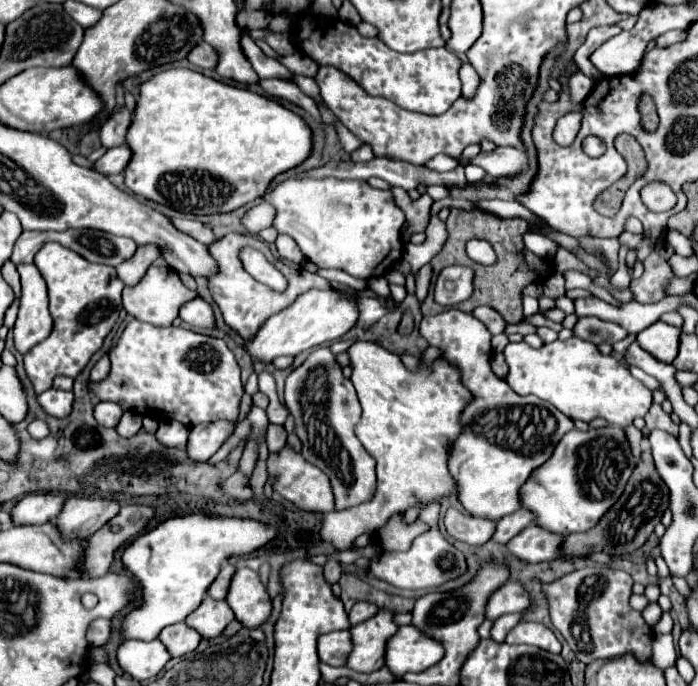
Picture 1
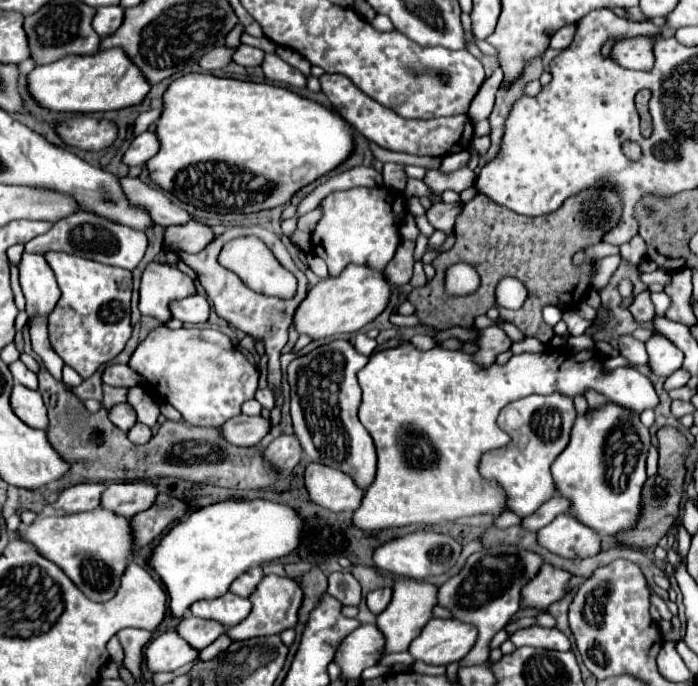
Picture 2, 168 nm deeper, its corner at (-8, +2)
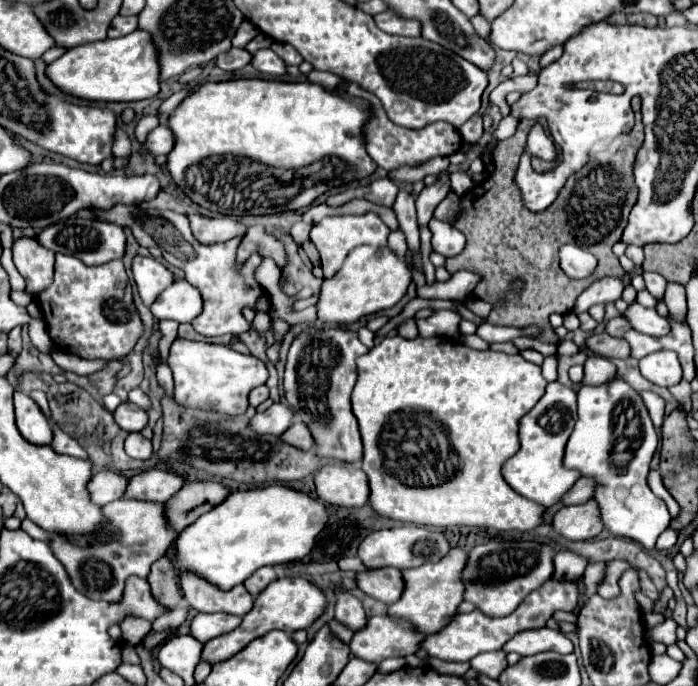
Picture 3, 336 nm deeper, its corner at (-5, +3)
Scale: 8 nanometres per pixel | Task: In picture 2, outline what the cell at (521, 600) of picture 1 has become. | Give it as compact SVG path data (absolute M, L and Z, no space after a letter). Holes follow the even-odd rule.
M541 565L539 573L521 589L521 607L529 609L547 609L551 603L559 601L565 595L565 585L569 573L555 569L551 565Z

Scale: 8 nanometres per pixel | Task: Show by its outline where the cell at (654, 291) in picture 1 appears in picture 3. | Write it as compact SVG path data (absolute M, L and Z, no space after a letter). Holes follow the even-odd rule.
M616 316L612 318L608 324L606 324L606 332L610 336L616 336L616 338L624 338L624 332L630 328L630 324L626 324L626 320L622 316Z

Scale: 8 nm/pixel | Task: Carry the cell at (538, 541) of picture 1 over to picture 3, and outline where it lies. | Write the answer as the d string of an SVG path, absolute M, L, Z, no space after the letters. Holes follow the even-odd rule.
M594 498L578 506L564 506L556 512L552 526L560 536L574 542L596 538L604 530L600 508Z

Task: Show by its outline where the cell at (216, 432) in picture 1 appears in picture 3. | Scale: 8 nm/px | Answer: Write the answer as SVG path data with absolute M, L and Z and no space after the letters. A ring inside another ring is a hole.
M272 404L266 412L254 416L254 420L250 422L250 428L254 428L254 432L280 436L290 428L292 422L294 422L294 412L288 406Z

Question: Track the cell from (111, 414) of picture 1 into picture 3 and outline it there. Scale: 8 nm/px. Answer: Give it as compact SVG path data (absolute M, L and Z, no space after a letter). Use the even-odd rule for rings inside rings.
M124 402L124 404L120 404L116 408L114 420L126 432L142 432L142 428L148 424L148 414L140 406L130 404L130 402Z

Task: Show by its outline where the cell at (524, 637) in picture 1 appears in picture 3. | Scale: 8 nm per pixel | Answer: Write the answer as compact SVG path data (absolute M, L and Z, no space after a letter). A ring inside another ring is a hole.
M552 628L526 630L504 644L504 652L516 652L520 656L534 656L548 650L558 654L570 654L574 646L562 632Z

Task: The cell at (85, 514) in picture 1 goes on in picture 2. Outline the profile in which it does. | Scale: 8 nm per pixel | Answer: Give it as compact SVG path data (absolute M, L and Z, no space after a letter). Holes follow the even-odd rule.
M145 481L111 483L99 499L101 509L109 509L121 517L133 517L143 509L149 509L157 497L157 489Z

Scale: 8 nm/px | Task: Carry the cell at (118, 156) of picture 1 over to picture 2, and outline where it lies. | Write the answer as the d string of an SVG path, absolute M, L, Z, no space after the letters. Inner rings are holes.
M145 131L145 133L137 135L137 137L131 141L131 145L129 145L129 149L125 151L125 155L123 155L121 161L123 161L127 167L139 167L139 165L143 165L145 161L149 161L149 157L153 157L153 155L157 153L157 149L159 149L159 145L157 145L155 133Z

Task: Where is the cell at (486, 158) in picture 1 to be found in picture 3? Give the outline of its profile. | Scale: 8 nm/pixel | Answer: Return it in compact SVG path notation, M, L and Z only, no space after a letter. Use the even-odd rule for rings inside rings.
M448 172L440 174L440 180L432 186L426 186L414 200L416 200L416 210L418 210L418 224L426 226L434 214L434 208L444 200L448 192Z

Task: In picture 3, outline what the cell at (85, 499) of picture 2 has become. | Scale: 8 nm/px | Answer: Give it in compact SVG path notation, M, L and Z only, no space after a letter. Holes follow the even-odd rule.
M100 470L90 480L90 494L92 500L100 506L110 504L124 496L128 484L128 476L112 472L112 470Z

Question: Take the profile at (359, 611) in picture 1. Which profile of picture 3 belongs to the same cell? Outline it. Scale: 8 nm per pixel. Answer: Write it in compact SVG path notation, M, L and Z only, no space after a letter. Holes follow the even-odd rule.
M398 568L356 572L356 584L364 594L368 594L384 604L394 604L402 596L402 590L404 590L402 570L398 570Z

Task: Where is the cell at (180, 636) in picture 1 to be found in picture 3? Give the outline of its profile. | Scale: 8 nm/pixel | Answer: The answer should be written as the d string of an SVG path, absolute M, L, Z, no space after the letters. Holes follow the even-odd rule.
M198 614L192 620L192 636L206 644L210 638L222 636L238 628L242 622L242 616L234 614Z

